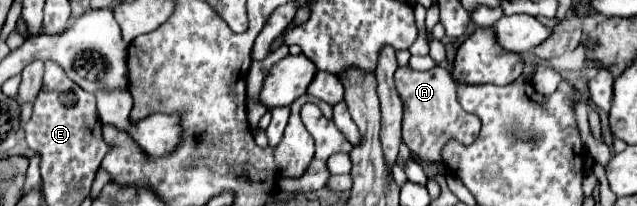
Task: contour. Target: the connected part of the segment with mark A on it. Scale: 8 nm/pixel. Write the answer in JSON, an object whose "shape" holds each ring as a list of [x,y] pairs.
{"shape":[[[410,65],[398,67],[394,73],[396,91],[404,103],[404,123],[402,123],[402,141],[408,145],[412,157],[422,163],[436,163],[442,169],[442,175],[448,175],[448,169],[442,159],[442,149],[448,141],[458,141],[462,145],[474,143],[480,131],[480,119],[462,109],[456,97],[456,85],[452,83],[450,73],[436,65],[430,71],[414,71]]]}

